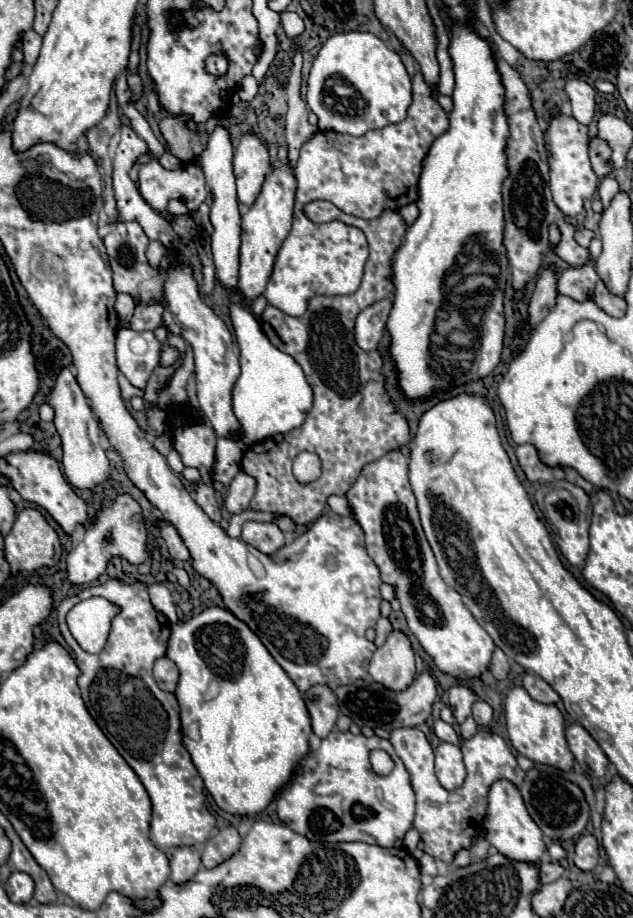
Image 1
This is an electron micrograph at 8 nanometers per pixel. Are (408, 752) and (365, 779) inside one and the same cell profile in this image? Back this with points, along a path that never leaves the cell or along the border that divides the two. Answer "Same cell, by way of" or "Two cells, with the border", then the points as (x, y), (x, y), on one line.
Two cells, with the border (389, 741), (394, 746), (396, 755), (400, 757), (404, 762), (405, 768), (408, 770), (413, 792), (416, 796), (416, 814), (413, 827)

